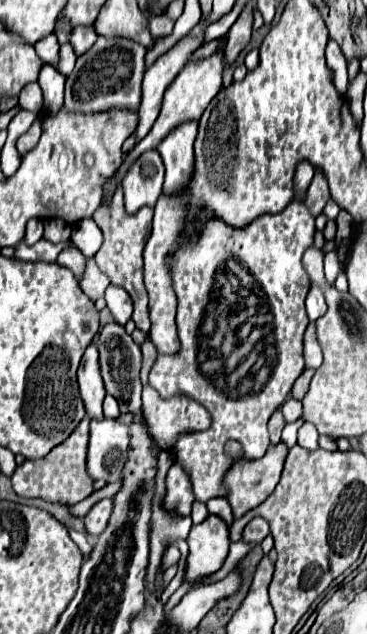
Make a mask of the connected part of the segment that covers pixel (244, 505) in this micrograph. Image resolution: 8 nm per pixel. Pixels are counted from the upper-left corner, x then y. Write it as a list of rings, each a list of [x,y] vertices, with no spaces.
[[[281,441],[277,445],[271,445],[267,449],[267,453],[261,459],[239,459],[231,465],[231,469],[225,473],[223,477],[223,485],[227,489],[227,501],[233,509],[233,519],[243,517],[243,513],[247,513],[249,509],[255,509],[259,503],[263,503],[275,489],[275,485],[279,483],[279,475],[283,471],[283,463],[287,459],[287,445]]]

